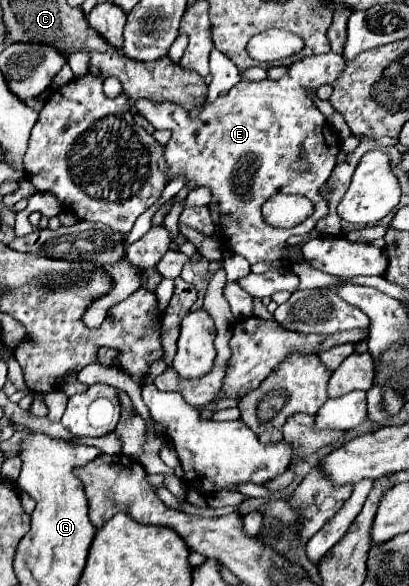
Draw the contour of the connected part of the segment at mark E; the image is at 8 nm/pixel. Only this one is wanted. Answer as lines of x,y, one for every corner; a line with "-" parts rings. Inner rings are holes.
324,53
312,55
298,63
290,65
290,73
282,79
264,79
264,81
250,81
242,79
236,87
232,87
226,95
218,97
214,103
206,105
200,115
190,117
182,107
174,103
152,103
147,99
139,99
135,106
141,114
154,127
170,129
172,141
164,147
164,159
168,165
168,181
178,175
184,175
184,187
198,189
208,187
212,193
212,203
218,203
220,213
220,233
224,245
248,259
252,265
262,261
278,261
278,259
300,259
302,251
298,247
286,245
288,237
298,233
310,233
314,223
328,215
328,203
318,195
318,187
330,177
336,157
340,153
336,133
332,131
326,117
318,111
318,107
308,99
306,87
318,89
320,85
334,83
334,79
342,73
346,61
338,53
-
276,193
290,193
290,195
304,195
314,203
314,213
302,224
290,229
274,229
262,221
262,205

